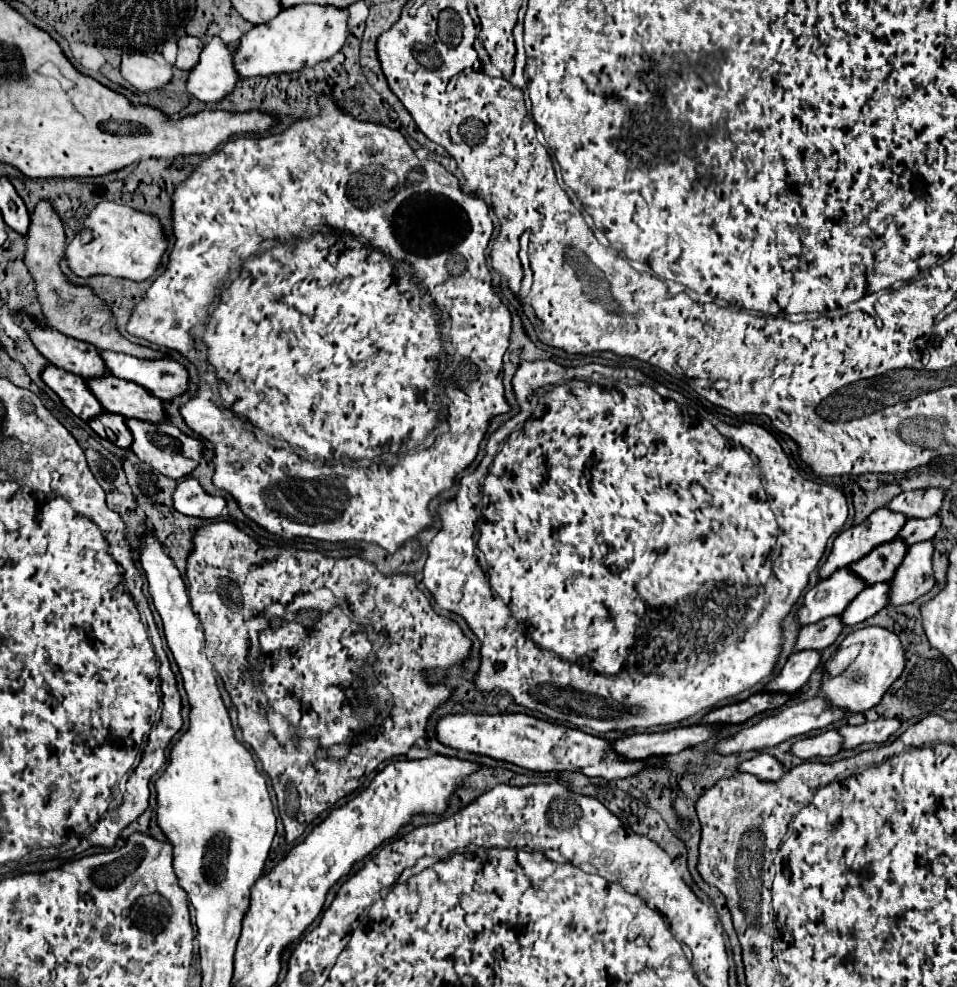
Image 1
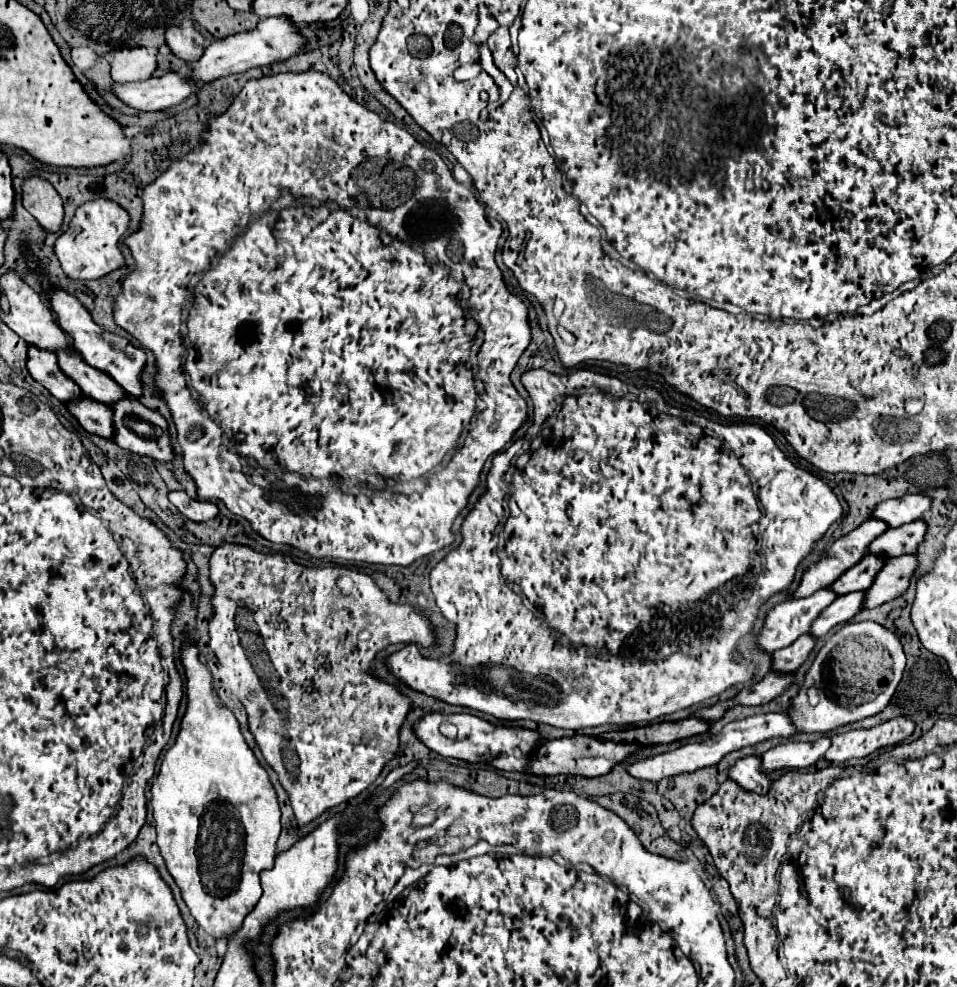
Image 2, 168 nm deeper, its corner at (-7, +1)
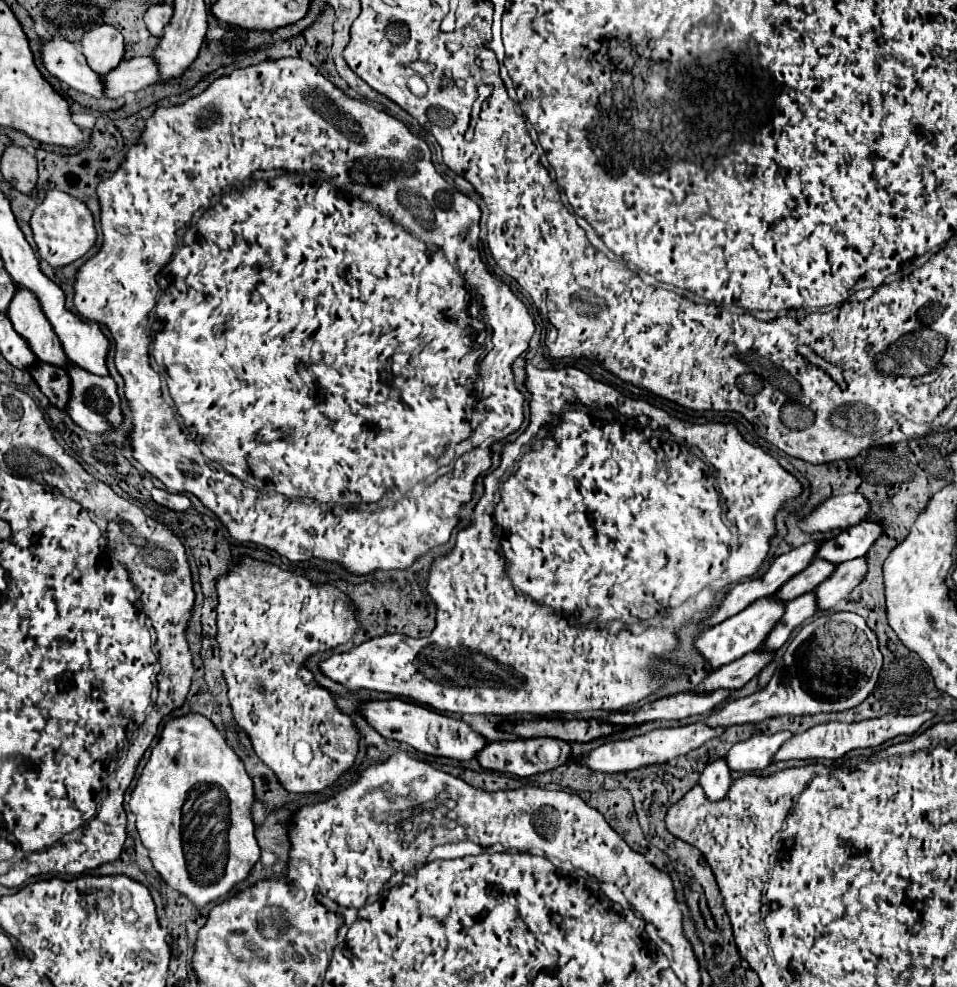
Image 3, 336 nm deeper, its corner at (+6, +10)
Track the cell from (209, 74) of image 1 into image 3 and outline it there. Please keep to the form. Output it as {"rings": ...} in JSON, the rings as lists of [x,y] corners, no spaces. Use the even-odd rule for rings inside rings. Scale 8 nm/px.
{"rings":[[[53,37],[43,43],[43,63],[51,75],[59,81],[67,83],[71,89],[87,93],[91,97],[103,95],[103,75],[91,71],[81,51],[75,49],[73,43],[63,41],[61,37]]]}

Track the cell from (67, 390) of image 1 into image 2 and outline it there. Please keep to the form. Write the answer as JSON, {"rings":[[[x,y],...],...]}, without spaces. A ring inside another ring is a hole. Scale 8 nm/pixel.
{"rings":[[[28,346],[26,368],[28,368],[28,374],[60,402],[76,400],[82,396],[80,388],[64,372],[60,372],[56,356],[52,352],[40,350],[36,346]]]}

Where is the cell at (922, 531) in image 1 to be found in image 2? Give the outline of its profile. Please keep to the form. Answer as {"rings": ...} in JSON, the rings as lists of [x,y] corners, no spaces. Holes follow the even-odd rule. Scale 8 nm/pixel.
{"rings":[[[920,520],[908,522],[898,528],[888,528],[884,534],[880,534],[878,538],[872,540],[868,554],[882,556],[882,558],[892,558],[892,556],[900,556],[900,554],[914,554],[918,544],[924,538],[924,532],[926,532],[926,524]]]}

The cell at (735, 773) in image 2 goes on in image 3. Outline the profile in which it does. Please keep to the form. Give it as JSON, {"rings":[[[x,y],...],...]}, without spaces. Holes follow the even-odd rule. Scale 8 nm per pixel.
{"rings":[[[725,757],[711,761],[701,773],[701,785],[703,785],[703,789],[711,801],[723,799],[727,795],[731,783],[733,783],[731,769],[729,769]]]}

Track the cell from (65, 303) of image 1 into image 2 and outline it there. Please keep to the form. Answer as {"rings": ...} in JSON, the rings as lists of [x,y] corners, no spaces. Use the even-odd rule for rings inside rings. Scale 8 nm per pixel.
{"rings":[[[40,176],[24,178],[22,204],[42,224],[42,228],[50,232],[60,230],[64,218],[62,198],[46,178]]]}

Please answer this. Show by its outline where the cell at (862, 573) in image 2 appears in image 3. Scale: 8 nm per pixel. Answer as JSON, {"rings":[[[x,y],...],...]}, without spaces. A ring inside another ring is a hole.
{"rings":[[[815,559],[813,565],[809,565],[803,573],[795,575],[775,597],[787,597],[787,601],[813,591],[817,585],[821,585],[825,579],[829,579],[835,573],[835,563],[825,561],[825,559]]]}

